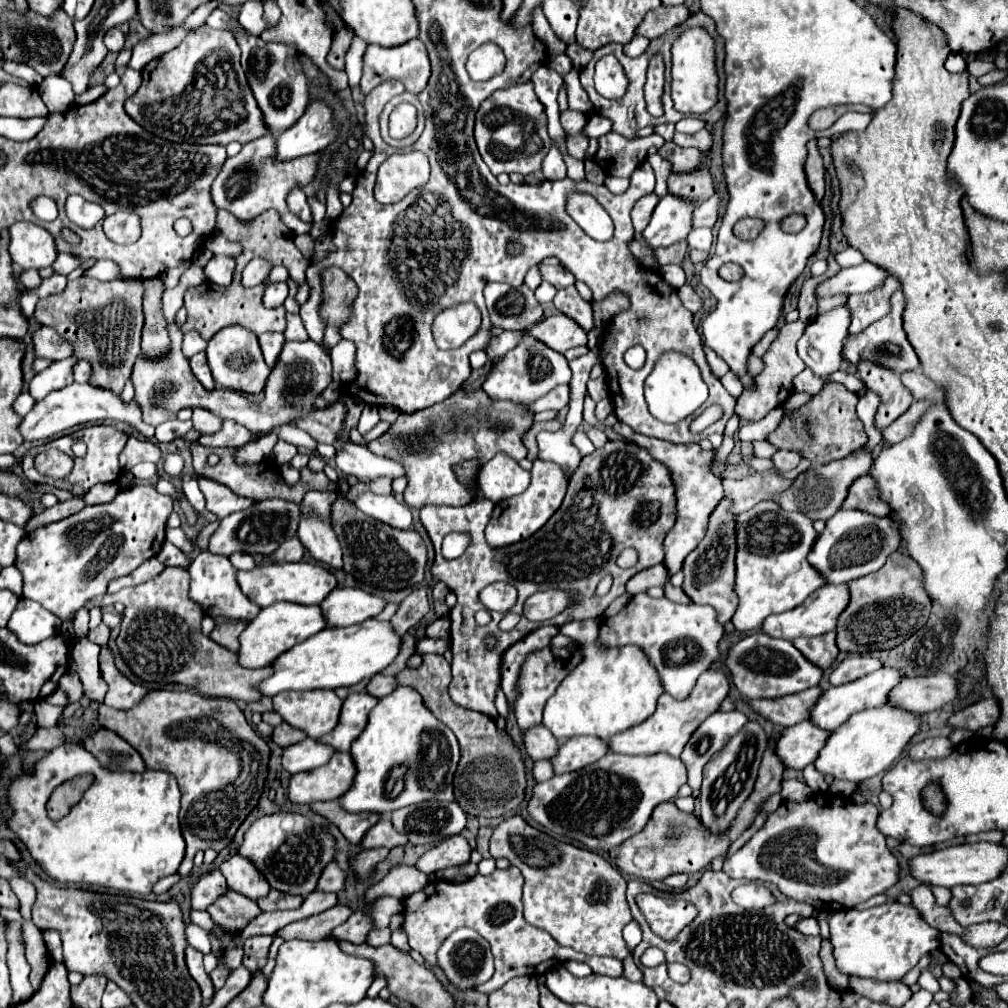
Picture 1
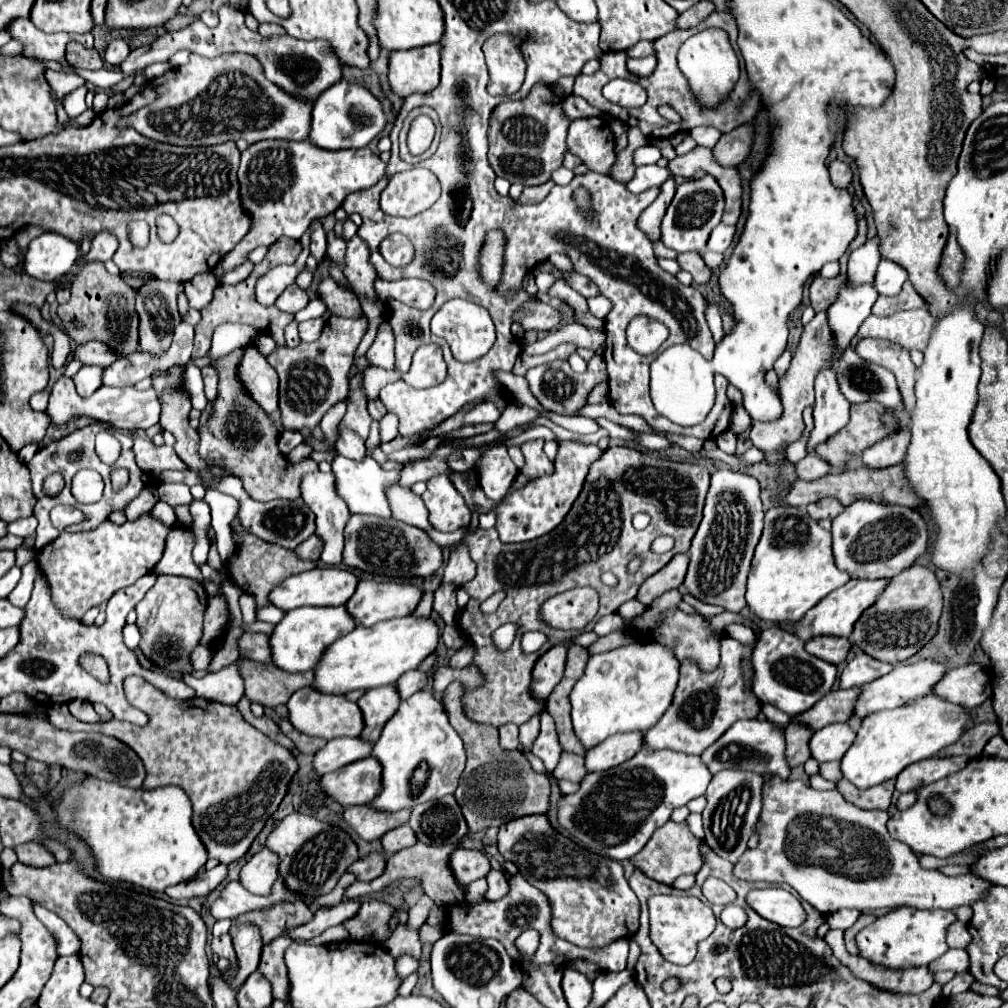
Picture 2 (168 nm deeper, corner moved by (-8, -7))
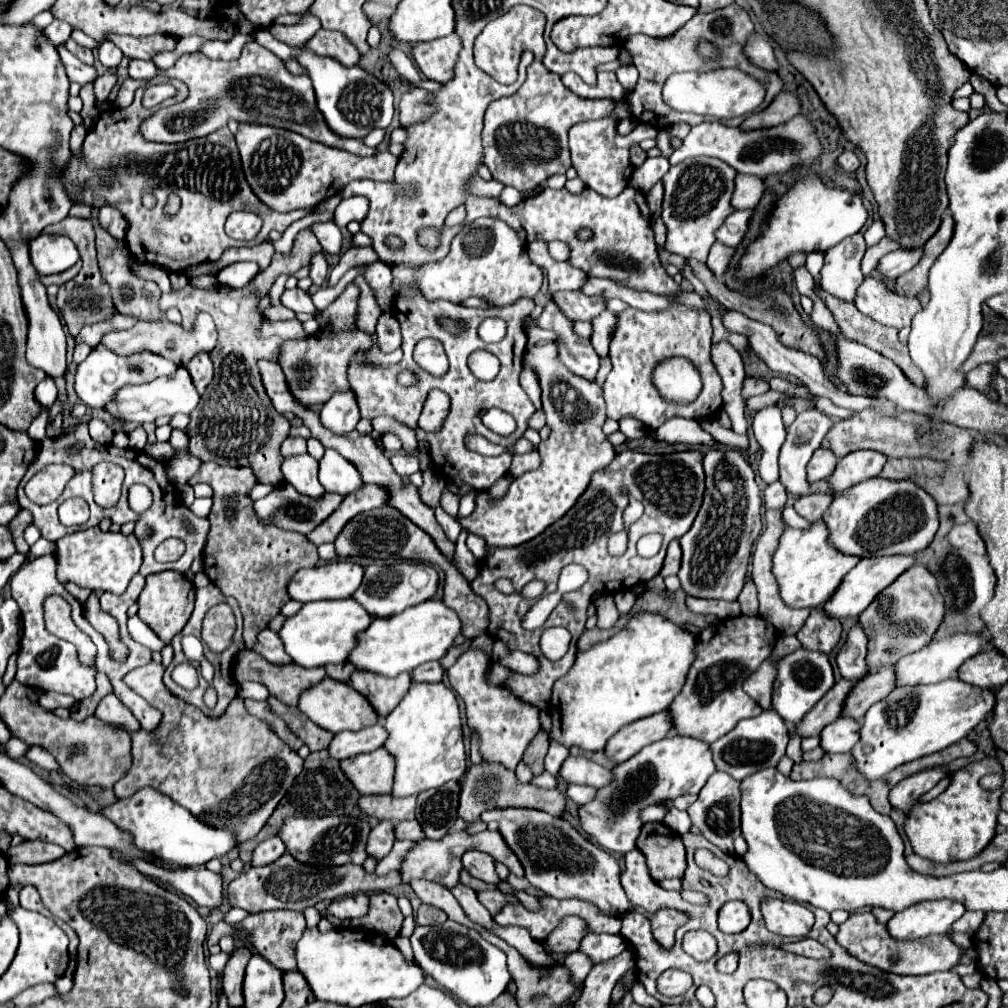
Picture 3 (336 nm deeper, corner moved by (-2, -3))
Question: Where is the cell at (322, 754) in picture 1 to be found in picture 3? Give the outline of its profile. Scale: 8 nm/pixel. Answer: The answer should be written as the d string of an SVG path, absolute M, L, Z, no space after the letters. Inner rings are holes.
M382 724L364 728L364 730L358 730L358 732L344 730L344 732L338 732L334 736L328 750L330 750L330 756L334 756L336 760L344 760L344 758L358 756L358 754L364 754L364 752L374 752L376 748L384 746L386 736L388 736L388 732Z

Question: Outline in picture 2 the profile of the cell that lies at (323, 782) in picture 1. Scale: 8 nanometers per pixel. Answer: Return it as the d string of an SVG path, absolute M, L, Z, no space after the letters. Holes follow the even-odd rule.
M372 756L350 762L348 766L324 774L318 780L320 790L342 806L368 804L380 792L380 764Z

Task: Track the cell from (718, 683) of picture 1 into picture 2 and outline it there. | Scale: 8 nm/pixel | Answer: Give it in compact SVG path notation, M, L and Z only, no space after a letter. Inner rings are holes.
M724 636L720 642L722 660L720 666L704 674L696 668L694 662L684 662L680 666L680 682L674 692L670 708L664 712L660 722L644 732L644 746L652 750L676 750L684 754L702 754L718 736L722 736L736 720L756 718L760 704L754 694L744 692L744 680L740 670L740 660L750 658L754 646L742 646L738 640Z

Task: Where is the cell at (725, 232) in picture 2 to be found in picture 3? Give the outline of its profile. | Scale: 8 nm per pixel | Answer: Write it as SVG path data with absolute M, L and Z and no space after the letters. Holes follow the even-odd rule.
M738 210L738 212L730 214L726 218L726 224L718 230L716 240L726 244L726 246L736 248L742 242L742 238L746 236L746 232L748 232L750 218L752 218L752 210Z

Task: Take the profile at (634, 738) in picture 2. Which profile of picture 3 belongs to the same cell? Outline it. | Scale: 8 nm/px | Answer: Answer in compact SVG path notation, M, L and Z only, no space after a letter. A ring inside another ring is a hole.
M662 710L658 714L646 716L638 722L626 724L622 730L618 730L606 746L606 754L614 764L626 762L636 752L640 752L644 746L658 742L666 738L672 732L674 724L670 718L670 710Z

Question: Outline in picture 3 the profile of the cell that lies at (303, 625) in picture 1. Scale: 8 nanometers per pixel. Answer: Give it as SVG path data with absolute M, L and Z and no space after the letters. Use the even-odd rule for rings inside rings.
M322 600L308 602L304 608L286 620L280 630L280 638L284 642L286 652L292 656L296 664L302 666L326 666L346 662L350 652L358 644L358 634L364 632L372 622L372 616L354 600Z

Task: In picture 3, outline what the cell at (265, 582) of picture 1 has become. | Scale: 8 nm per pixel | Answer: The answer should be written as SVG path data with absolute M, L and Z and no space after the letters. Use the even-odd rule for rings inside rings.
M338 560L324 566L298 570L288 584L288 592L290 598L298 602L350 598L358 590L362 576L364 566L350 560Z

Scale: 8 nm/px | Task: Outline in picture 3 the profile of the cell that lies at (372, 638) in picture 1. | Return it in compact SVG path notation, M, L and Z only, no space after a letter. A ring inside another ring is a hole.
M426 600L418 606L406 608L400 614L374 618L370 628L358 636L360 642L358 648L350 654L350 662L356 668L366 668L384 676L398 676L408 670L412 672L418 664L444 658L460 632L462 622L452 608L448 608L442 600Z

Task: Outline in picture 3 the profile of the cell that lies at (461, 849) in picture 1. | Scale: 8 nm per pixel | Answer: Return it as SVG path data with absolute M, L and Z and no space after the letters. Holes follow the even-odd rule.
M468 850L462 856L464 868L478 880L484 880L488 884L500 884L500 876L496 874L496 862L490 854L478 852L478 850Z

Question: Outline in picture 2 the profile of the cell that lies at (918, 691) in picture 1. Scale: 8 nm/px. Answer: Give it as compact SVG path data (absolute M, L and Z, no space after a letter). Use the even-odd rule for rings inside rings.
M970 664L946 672L946 676L932 688L932 694L936 692L938 698L970 710L990 696L988 682L988 672L980 664Z

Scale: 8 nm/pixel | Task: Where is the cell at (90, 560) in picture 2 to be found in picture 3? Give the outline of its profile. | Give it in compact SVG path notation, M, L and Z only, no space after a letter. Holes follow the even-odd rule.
M94 526L60 538L56 542L56 560L60 582L74 582L94 592L102 590L122 594L142 564L142 548L134 534L122 536L120 532L102 532L98 526Z

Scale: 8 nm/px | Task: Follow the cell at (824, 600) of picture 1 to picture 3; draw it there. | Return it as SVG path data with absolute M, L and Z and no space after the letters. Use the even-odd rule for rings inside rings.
M906 554L882 556L882 558L862 558L860 564L850 572L850 576L846 576L846 580L842 580L842 588L838 588L838 592L834 592L834 600L830 600L830 604L824 604L826 612L830 612L830 616L834 616L834 618L858 618L864 612L864 608L886 586L890 586L902 572L906 572L910 566L914 566L914 562L916 562L916 558L906 556Z

